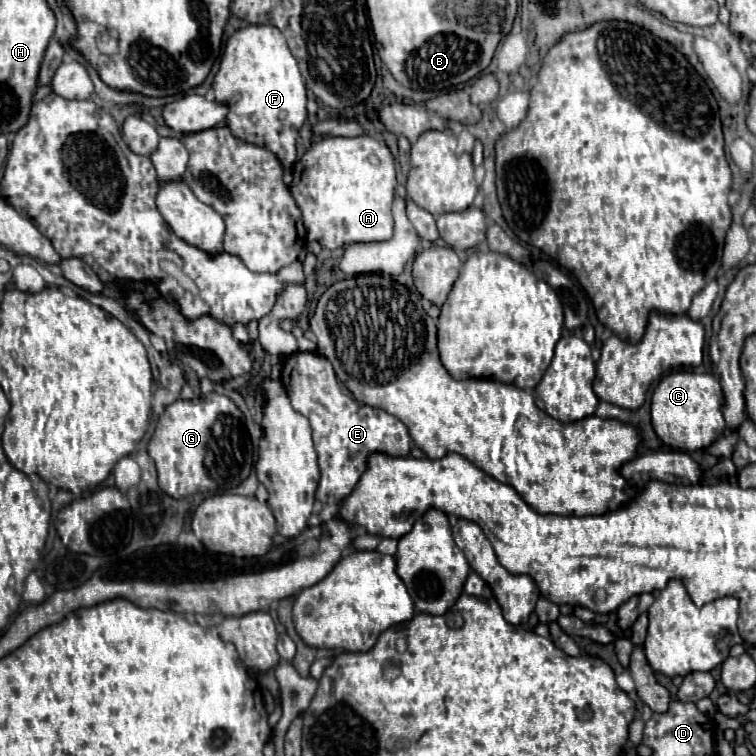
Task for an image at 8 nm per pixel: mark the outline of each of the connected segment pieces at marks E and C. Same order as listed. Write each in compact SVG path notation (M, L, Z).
M291 353L281 369L283 387L291 399L295 411L305 415L313 429L313 445L319 457L319 487L315 499L331 505L339 505L357 485L365 471L367 457L371 453L387 453L393 457L405 457L411 451L411 437L407 427L383 409L375 409L357 403L345 395L339 387L339 379L333 365L317 353Z
M675 371L665 375L651 397L651 421L659 439L681 451L697 451L709 447L725 435L727 425L723 419L723 391L711 373Z

